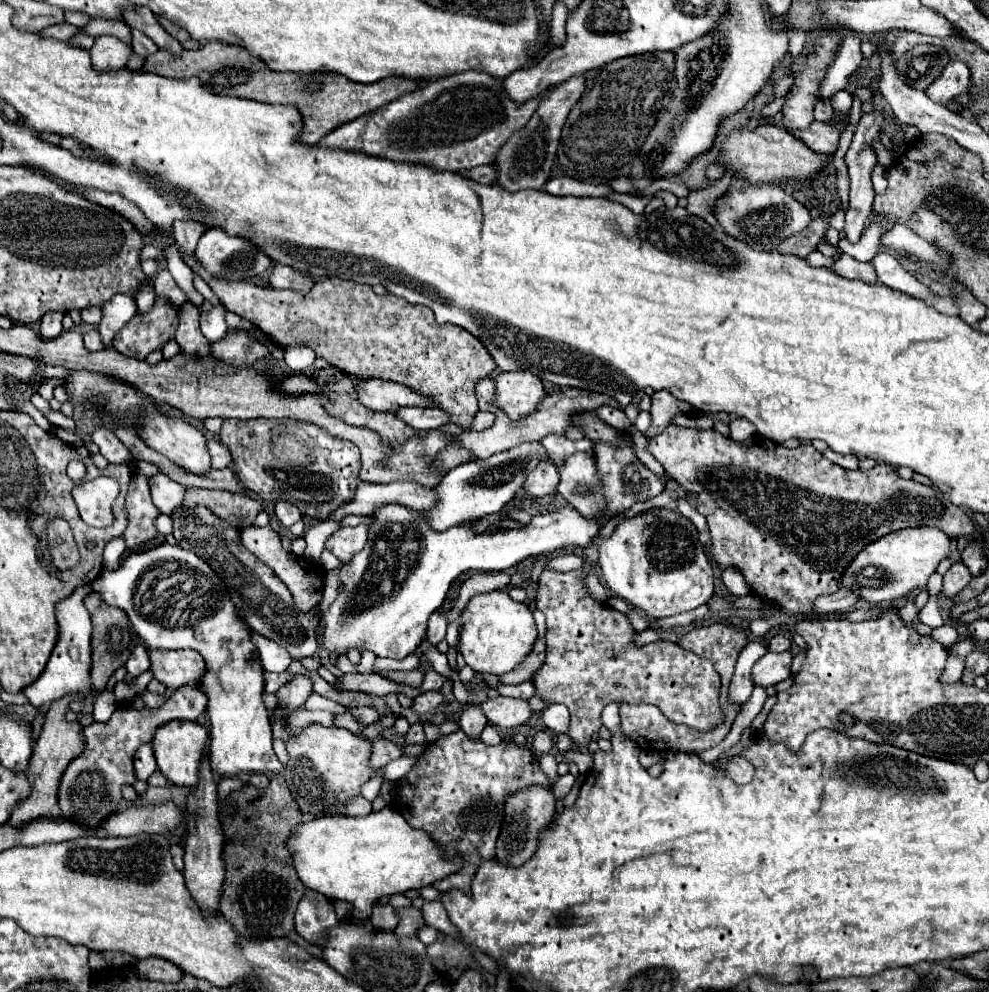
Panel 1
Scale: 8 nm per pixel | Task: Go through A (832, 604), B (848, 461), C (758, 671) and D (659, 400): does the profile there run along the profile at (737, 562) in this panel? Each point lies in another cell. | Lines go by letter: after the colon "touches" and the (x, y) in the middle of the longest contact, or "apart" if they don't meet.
A: touches (823, 595)
B: touches (838, 464)
C: apart
D: touches (659, 431)

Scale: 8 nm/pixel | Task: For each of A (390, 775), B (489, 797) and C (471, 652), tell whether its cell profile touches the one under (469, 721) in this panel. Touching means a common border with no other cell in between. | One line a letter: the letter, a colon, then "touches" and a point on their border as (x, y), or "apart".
A: apart
B: touches (468, 736)
C: apart

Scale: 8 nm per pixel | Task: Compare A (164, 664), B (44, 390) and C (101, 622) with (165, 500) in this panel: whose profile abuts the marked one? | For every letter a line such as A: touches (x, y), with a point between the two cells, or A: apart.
A: apart
B: apart
C: apart

